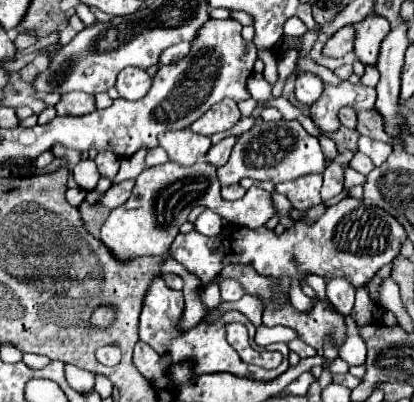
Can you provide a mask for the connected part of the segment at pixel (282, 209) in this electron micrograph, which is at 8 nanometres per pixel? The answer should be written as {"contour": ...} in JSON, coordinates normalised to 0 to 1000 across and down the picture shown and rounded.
{"contour":[[[669,478],[655,483],[657,498],[662,500],[662,512],[669,522],[669,535],[676,537],[676,555],[681,555],[688,570],[698,570],[710,560],[713,550],[698,537],[698,525],[705,510],[696,495]]]}

